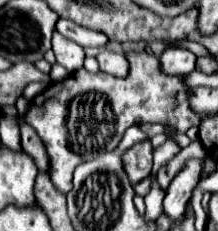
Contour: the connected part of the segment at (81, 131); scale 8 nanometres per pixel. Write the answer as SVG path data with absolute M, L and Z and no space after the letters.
M127 52L127 60L129 72L125 78L105 72L91 74L81 68L61 82L51 82L33 98L23 116L43 140L49 154L49 178L63 194L71 190L73 170L101 152L113 150L129 126L159 122L183 134L201 122L201 116L189 108L189 88L183 84L181 76L161 74L159 58L147 52Z

